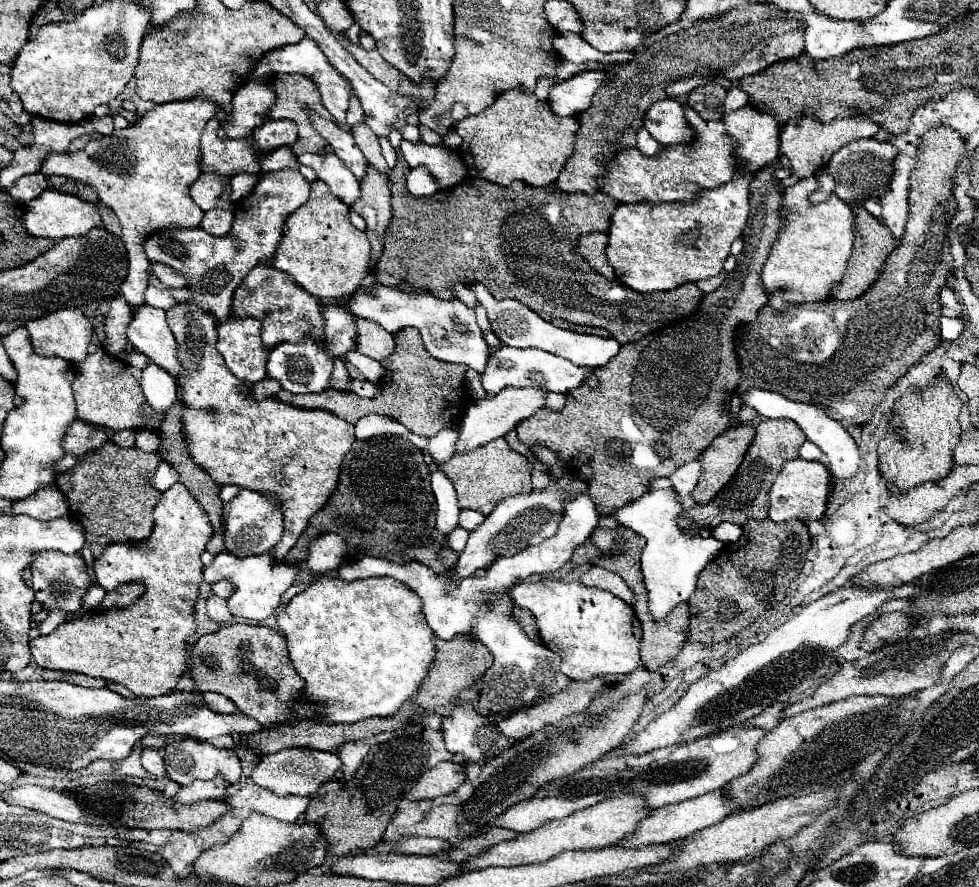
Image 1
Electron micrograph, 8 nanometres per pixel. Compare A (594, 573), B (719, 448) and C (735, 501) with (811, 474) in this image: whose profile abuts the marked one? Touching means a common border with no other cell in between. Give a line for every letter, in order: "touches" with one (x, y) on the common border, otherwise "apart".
A: apart
B: apart
C: touches (773, 483)

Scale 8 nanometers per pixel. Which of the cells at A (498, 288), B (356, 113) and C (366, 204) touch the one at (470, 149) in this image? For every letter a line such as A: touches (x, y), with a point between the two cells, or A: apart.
A: touches (511, 182)
B: apart
C: apart

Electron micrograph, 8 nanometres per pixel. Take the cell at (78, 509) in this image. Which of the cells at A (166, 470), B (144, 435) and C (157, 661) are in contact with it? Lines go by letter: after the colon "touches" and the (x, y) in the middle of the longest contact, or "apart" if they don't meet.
A: touches (153, 476)
B: touches (144, 451)
C: touches (139, 540)

